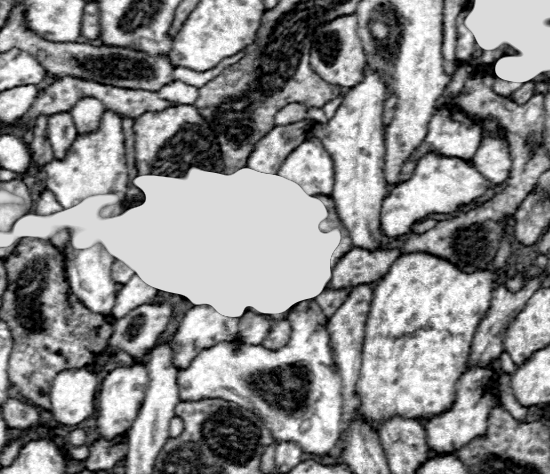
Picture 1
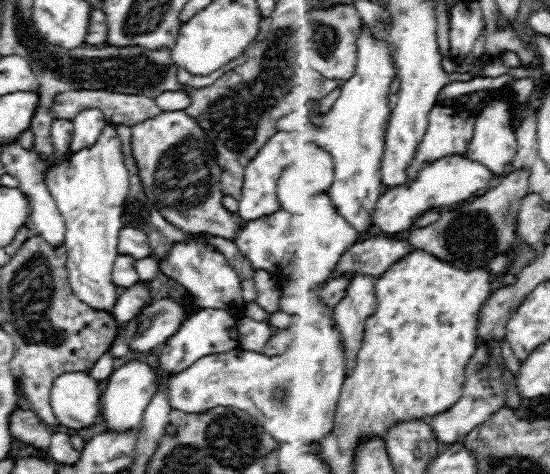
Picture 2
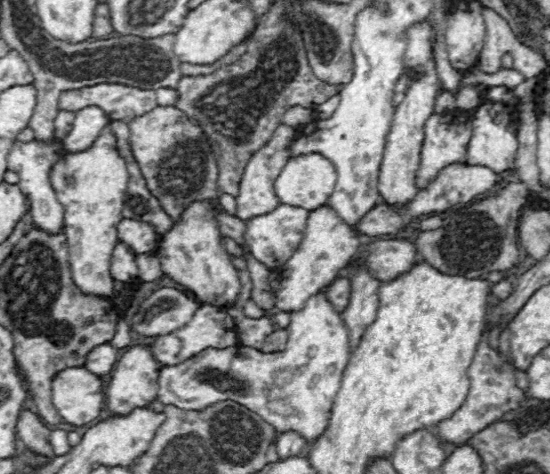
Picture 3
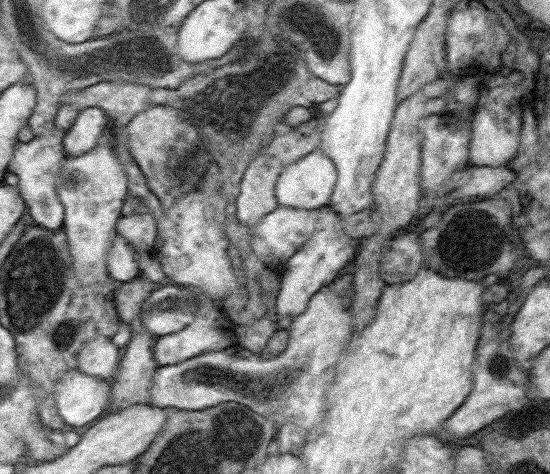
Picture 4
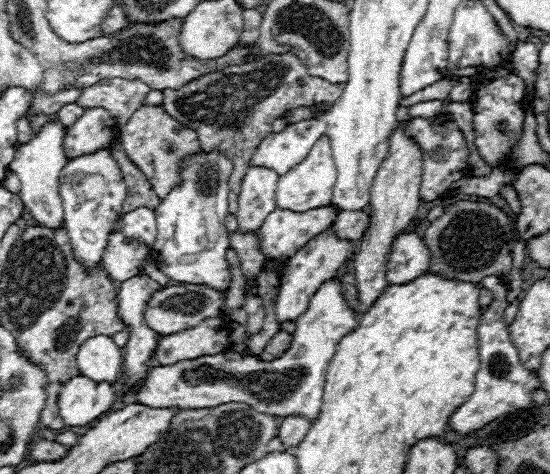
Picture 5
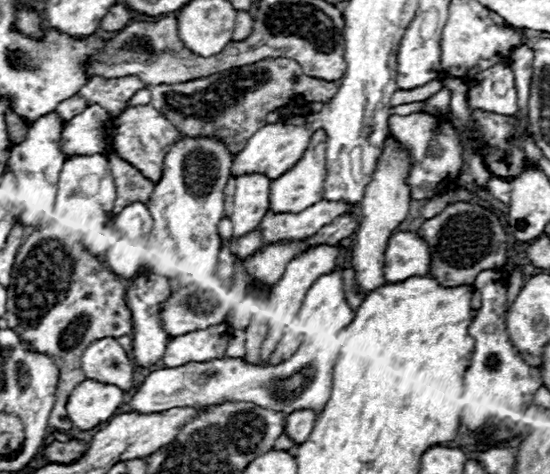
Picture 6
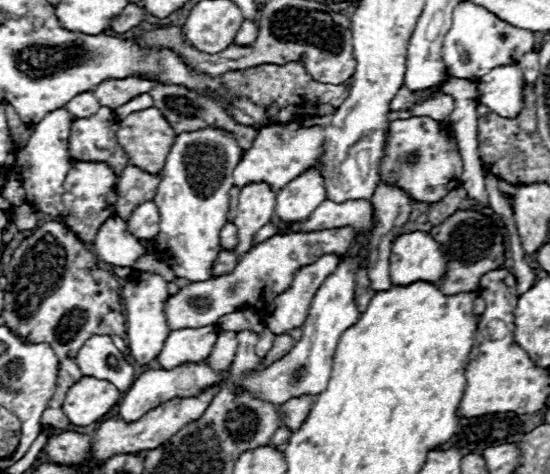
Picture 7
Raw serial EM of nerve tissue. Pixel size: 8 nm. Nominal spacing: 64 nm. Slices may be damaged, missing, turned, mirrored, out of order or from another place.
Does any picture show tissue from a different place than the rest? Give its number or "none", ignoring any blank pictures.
none

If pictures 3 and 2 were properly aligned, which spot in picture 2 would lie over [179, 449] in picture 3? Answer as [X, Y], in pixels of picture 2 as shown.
[179, 455]

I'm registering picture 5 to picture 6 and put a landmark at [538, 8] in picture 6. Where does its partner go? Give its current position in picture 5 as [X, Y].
[544, 10]

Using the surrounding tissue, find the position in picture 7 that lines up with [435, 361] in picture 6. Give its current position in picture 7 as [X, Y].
[441, 363]

